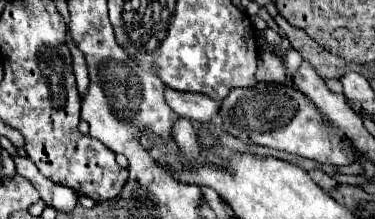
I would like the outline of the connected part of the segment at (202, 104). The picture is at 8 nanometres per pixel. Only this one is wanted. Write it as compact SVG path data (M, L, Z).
M166 88L164 98L168 102L168 106L184 118L190 118L192 122L204 124L216 118L220 102L204 96L204 94L192 94L192 92L178 92L172 88Z

